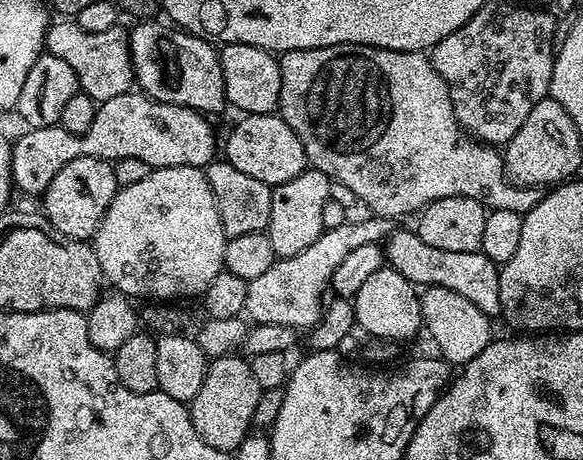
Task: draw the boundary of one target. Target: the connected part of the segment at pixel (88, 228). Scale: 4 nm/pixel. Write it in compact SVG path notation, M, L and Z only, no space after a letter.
M80 156L71 162L67 162L47 186L43 193L45 200L45 216L49 219L48 227L56 235L64 236L67 240L84 240L88 241L95 233L107 206L111 204L118 190L113 173L113 164L107 160L100 160L98 156Z

